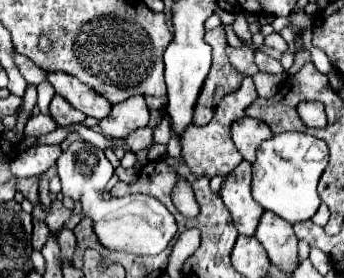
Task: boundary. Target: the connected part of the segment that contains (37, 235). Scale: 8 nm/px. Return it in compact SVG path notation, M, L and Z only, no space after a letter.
M35 219L33 225L35 225L35 229L33 229L33 239L31 239L31 243L33 243L33 249L35 249L35 251L41 251L41 249L45 247L51 231L49 231L49 227L47 227L45 223L41 223L41 221L37 221L37 219Z

